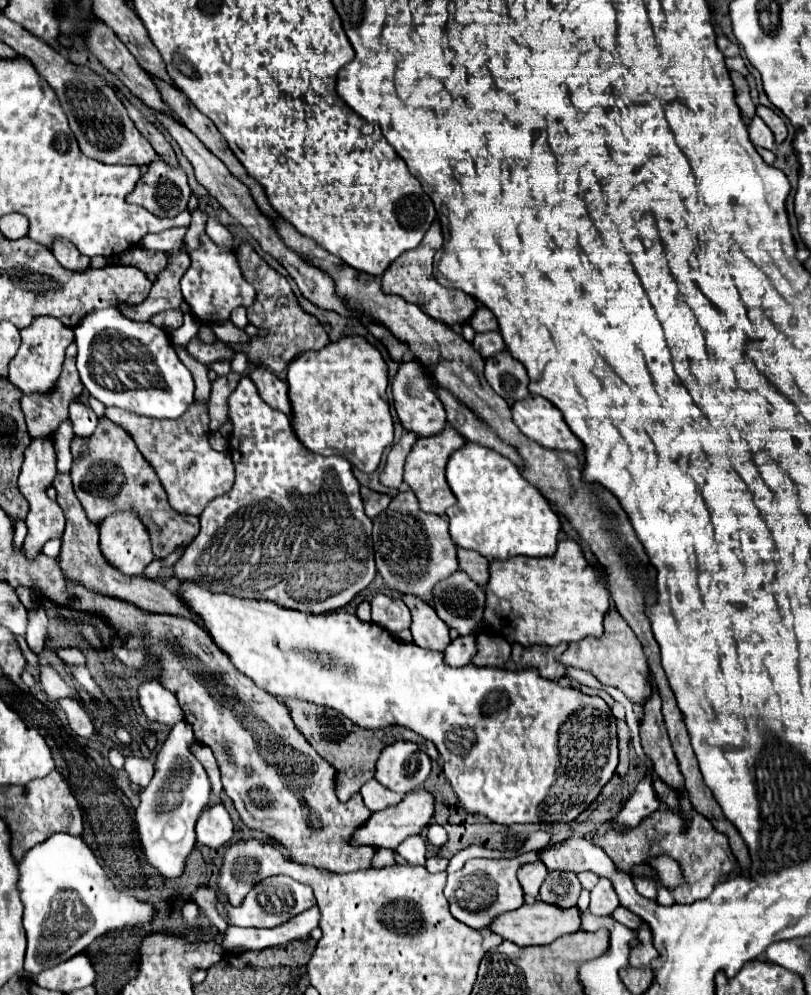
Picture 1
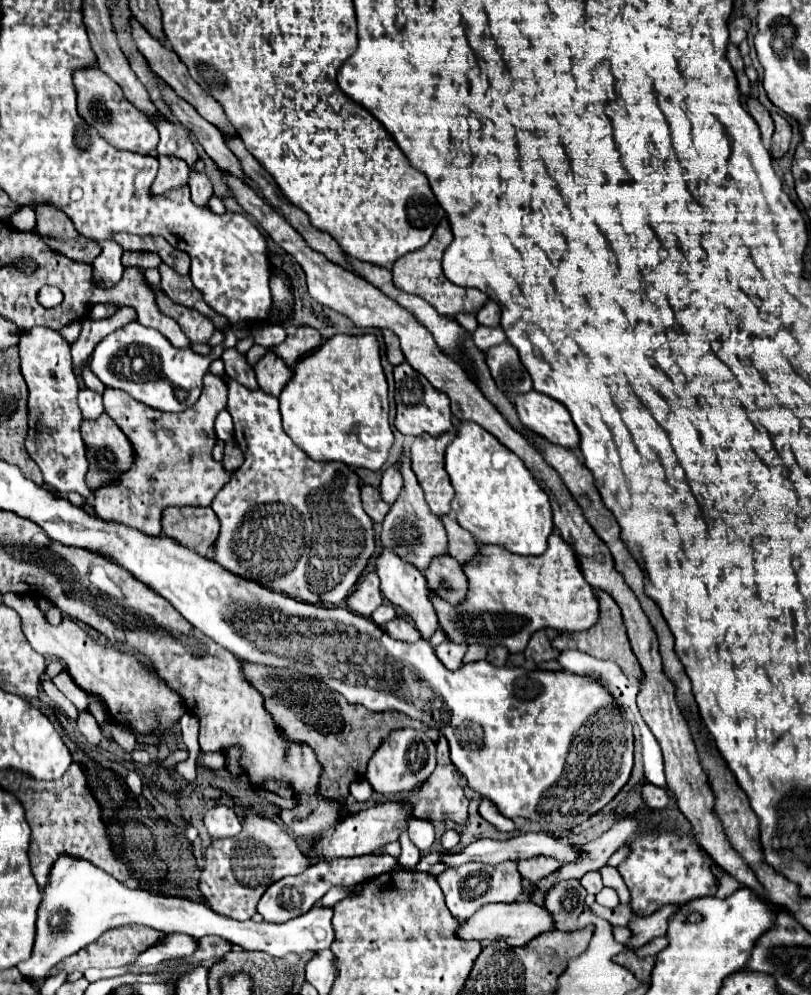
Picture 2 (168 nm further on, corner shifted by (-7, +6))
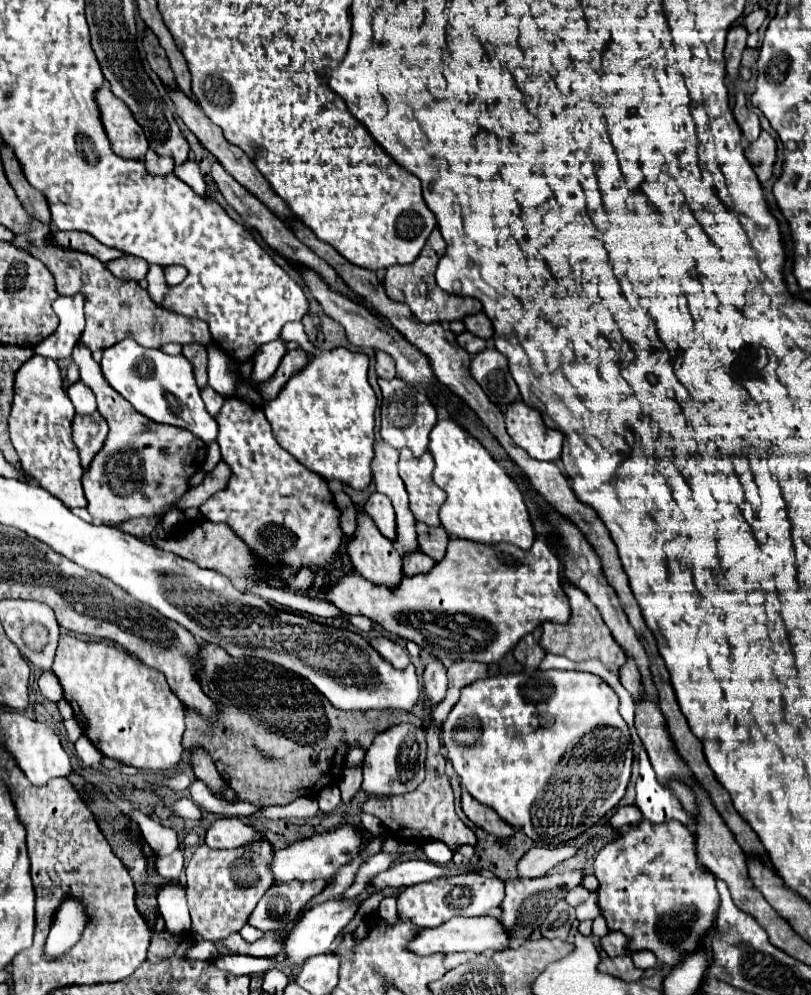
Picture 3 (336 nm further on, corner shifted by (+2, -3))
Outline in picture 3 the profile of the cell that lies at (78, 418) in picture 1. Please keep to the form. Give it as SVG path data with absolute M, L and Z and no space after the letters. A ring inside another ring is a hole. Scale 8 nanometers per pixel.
M82 381L70 385L66 393L68 393L78 415L92 415L96 411L96 399L94 399L92 391Z

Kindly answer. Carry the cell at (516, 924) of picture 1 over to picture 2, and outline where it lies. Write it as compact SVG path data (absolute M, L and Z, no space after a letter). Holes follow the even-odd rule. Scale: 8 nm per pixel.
M519 900L511 904L485 904L481 910L477 910L477 914L459 922L459 930L455 930L455 934L461 940L479 940L479 942L503 940L515 948L515 946L525 946L529 940L551 928L553 928L553 918L545 908L533 904L531 900L527 902Z

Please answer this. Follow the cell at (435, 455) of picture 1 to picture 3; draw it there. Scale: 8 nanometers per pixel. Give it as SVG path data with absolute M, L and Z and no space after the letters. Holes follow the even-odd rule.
M402 449L398 469L402 481L406 483L406 491L410 495L410 509L416 521L422 521L430 527L440 525L438 509L444 503L446 493L432 481L434 459L430 451L426 451L422 457L414 457L412 451Z

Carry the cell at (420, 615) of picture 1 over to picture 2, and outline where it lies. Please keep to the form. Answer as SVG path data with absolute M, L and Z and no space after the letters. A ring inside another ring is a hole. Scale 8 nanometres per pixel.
M383 550L379 554L379 558L375 560L375 572L381 578L381 592L383 592L383 596L391 604L401 606L413 618L413 622L415 622L417 630L421 632L421 636L425 640L429 640L431 634L437 630L437 614L433 610L433 604L427 598L429 588L427 588L425 576L415 566L409 566L407 562L401 562L401 558L397 558L397 554L393 554L393 550Z

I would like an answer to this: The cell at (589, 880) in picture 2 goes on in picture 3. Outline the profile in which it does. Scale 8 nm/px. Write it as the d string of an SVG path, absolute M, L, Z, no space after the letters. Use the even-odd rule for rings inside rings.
M578 885L578 887L574 887L574 889L566 895L566 901L568 901L572 907L578 907L580 903L584 903L584 901L588 899L588 895L590 895L590 891L588 891L584 885Z

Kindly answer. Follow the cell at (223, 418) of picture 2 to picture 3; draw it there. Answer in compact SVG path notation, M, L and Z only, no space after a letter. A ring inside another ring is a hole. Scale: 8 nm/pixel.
M124 339L102 353L102 375L132 407L156 423L184 427L200 437L206 445L218 439L218 423L204 409L200 389L194 381L194 367L184 355L166 355L162 349L148 349L134 339Z

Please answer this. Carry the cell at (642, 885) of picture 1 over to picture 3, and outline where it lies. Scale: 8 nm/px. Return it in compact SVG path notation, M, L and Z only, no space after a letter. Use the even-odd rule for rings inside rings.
M642 819L620 831L620 835L604 845L594 861L594 875L600 881L598 905L610 927L610 931L622 931L632 939L630 949L648 949L666 967L678 963L678 959L696 947L700 935L706 935L712 927L714 913L718 911L718 891L714 875L702 867L694 851L694 833L680 821L648 823Z

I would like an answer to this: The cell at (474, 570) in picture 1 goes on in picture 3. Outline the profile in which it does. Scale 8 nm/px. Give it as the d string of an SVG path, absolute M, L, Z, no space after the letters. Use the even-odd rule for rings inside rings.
M416 523L416 533L420 537L420 551L430 555L434 561L442 561L450 541L444 527L428 527L426 523Z

